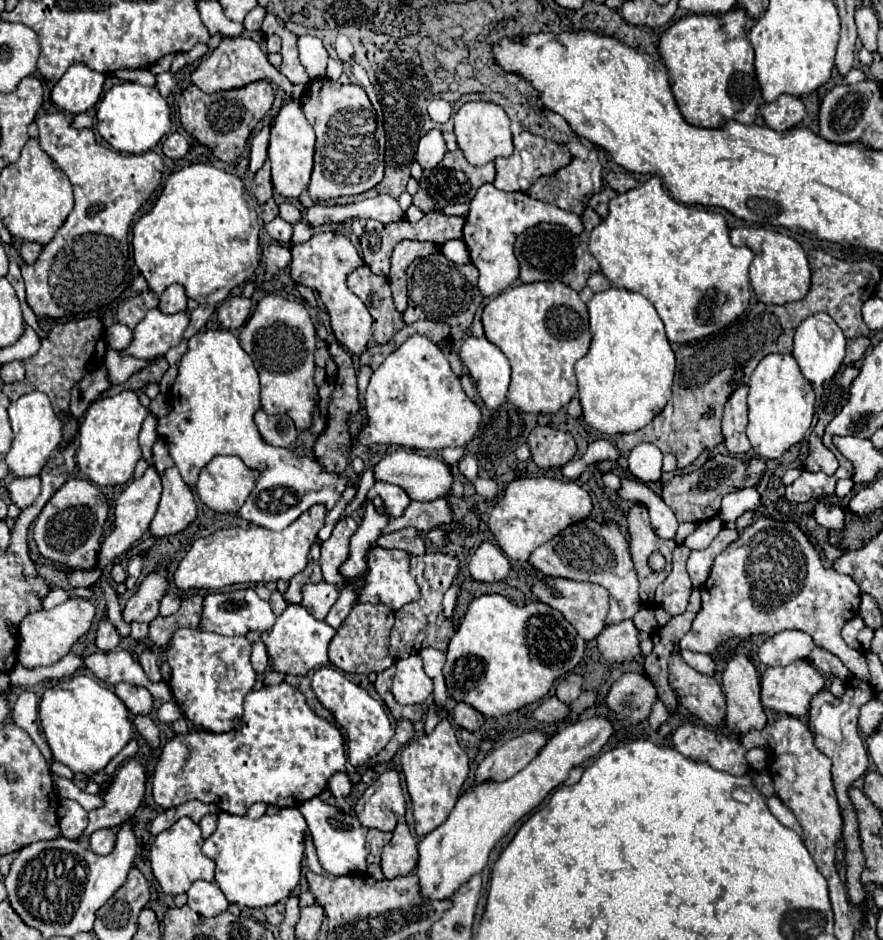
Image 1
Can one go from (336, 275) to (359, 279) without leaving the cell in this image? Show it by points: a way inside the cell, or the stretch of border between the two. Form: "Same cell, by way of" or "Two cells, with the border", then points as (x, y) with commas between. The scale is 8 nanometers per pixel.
Two cells, with the border (365, 265), (350, 272), (346, 284), (364, 302), (372, 315), (371, 340), (368, 346)

